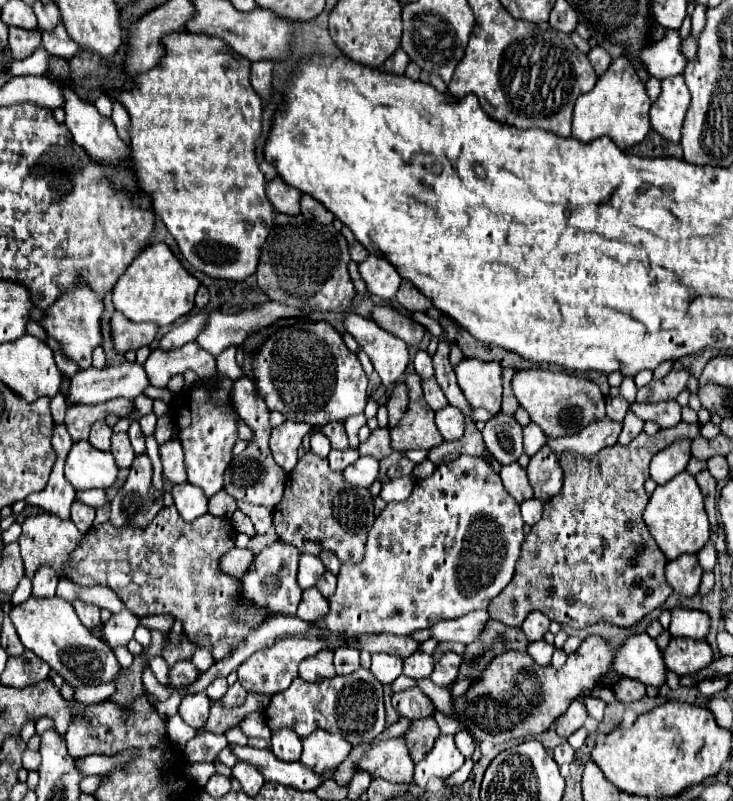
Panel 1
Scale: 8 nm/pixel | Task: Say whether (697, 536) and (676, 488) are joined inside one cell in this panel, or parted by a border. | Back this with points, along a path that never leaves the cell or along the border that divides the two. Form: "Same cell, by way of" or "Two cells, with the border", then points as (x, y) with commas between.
Same cell, by way of (685, 528)

